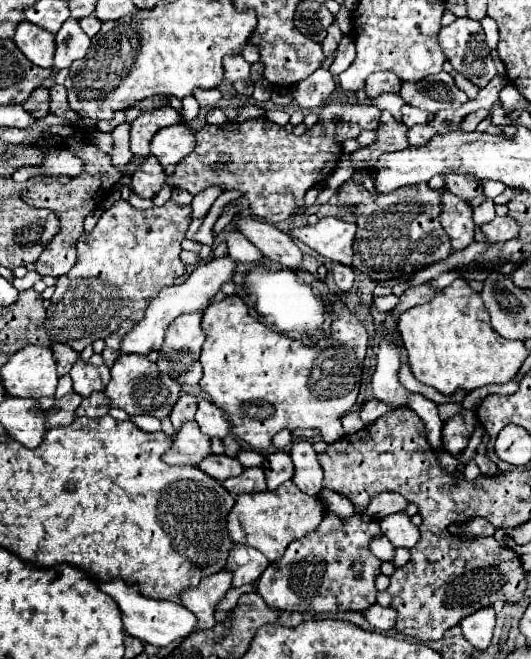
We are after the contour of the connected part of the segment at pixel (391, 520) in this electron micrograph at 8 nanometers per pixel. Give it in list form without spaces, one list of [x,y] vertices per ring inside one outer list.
[[[404,512],[388,514],[386,518],[382,518],[380,530],[396,548],[412,548],[420,538],[418,528],[410,522],[410,516],[406,516]]]

